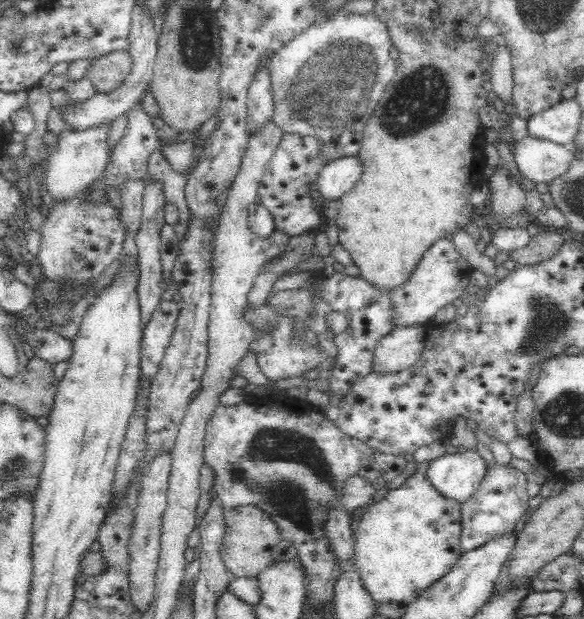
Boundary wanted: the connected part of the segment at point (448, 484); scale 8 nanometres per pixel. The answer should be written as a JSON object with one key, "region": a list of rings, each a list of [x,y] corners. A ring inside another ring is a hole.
{"region":[[[476,448],[464,453],[445,453],[430,461],[426,472],[437,491],[463,503],[481,485],[487,473],[487,463]]]}

